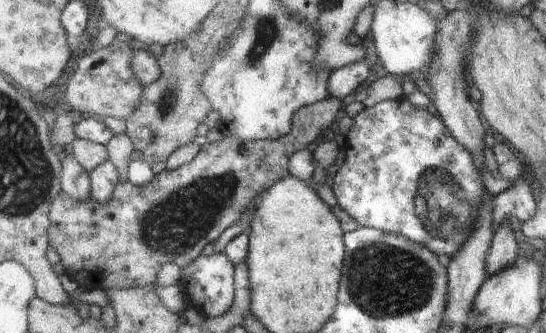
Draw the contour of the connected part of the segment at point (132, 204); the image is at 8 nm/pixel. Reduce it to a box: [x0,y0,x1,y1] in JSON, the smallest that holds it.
[48,97,343,292]

